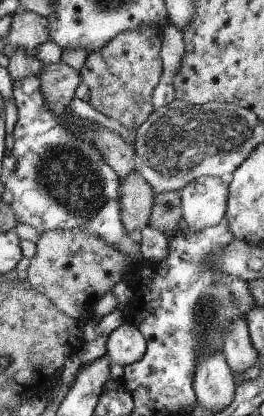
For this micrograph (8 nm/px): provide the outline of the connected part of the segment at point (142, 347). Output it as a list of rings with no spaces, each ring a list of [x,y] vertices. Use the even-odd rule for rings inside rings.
[[[125,322],[104,340],[104,353],[123,367],[139,361],[146,352],[146,338],[132,323]]]

